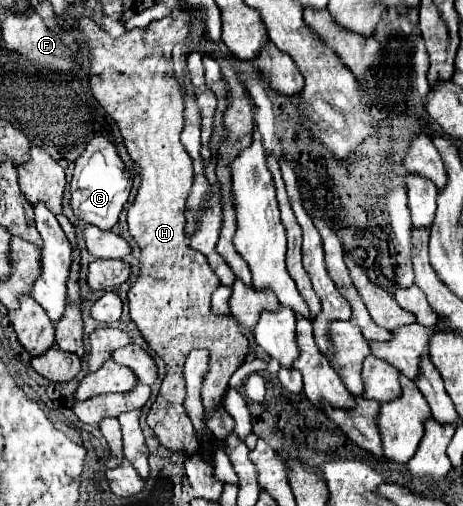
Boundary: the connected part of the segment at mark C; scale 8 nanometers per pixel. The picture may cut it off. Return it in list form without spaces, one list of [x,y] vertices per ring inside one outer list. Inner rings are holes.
[[[95,136],[87,144],[83,154],[75,160],[75,172],[71,180],[71,210],[79,220],[87,224],[93,224],[101,230],[111,230],[117,224],[119,214],[129,200],[131,186],[131,174],[121,162],[115,146],[107,138]]]

